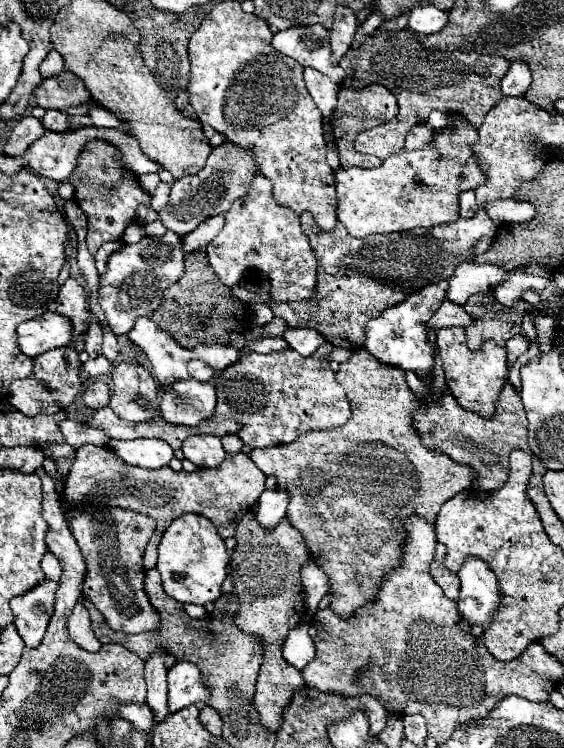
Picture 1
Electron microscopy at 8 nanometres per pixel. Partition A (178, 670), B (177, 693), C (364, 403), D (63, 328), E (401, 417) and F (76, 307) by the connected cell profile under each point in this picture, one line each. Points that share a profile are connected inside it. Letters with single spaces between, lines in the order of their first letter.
A B
C E
D
F

